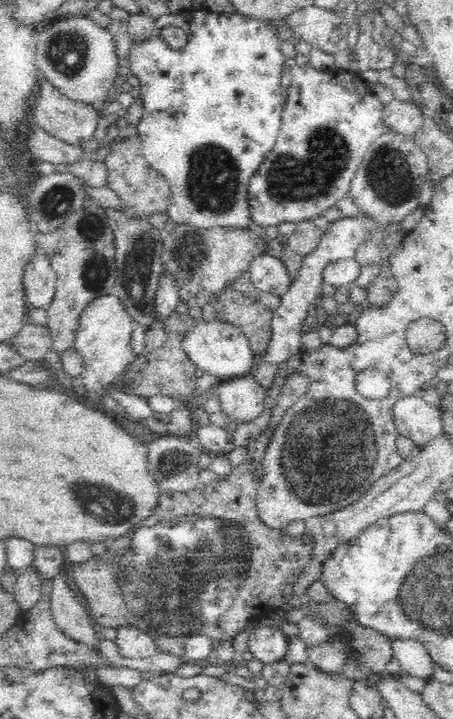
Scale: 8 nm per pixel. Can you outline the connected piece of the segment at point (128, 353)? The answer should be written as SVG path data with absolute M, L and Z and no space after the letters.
M115 295L96 297L84 309L76 332L76 349L82 353L85 364L83 373L80 375L80 387L78 392L100 391L108 384L115 384L121 372L134 358L132 347L133 333L136 321L128 314L124 303Z

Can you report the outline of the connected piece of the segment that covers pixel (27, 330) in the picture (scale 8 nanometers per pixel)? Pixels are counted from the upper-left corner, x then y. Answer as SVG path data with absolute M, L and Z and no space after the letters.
M24 321L22 328L12 338L8 338L4 342L8 346L14 346L25 360L33 361L36 364L43 360L53 346L51 331L48 327L27 321Z

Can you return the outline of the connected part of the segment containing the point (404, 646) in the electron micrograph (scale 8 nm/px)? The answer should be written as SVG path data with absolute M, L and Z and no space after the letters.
M394 637L391 640L393 657L409 675L425 680L433 678L436 663L424 645L411 638Z

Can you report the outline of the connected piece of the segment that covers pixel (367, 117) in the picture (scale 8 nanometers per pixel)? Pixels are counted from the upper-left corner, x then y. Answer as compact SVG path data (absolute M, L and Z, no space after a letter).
M308 62L295 63L288 69L291 72L290 83L285 94L282 126L277 141L248 185L248 217L250 225L255 228L265 229L287 222L311 220L348 197L357 168L362 164L371 144L387 131L382 122L385 105L376 98L371 85L357 72L339 67L317 70Z

